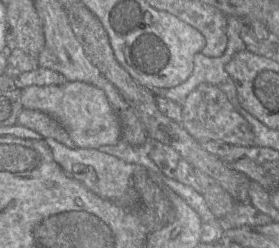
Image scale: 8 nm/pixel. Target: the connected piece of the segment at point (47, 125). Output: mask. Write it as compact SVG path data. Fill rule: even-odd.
M23 108L17 118L17 124L34 132L52 138L70 149L77 148L63 126L49 115L37 110Z

